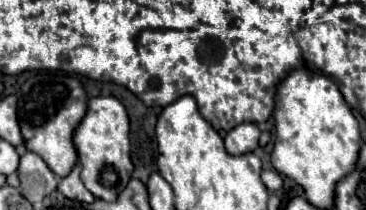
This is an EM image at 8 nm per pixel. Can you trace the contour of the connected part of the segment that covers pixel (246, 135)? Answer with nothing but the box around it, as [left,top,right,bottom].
[225,123,261,155]

